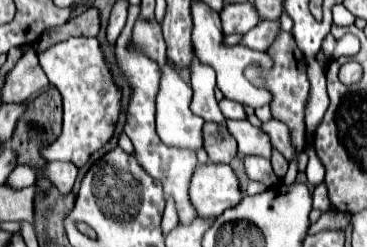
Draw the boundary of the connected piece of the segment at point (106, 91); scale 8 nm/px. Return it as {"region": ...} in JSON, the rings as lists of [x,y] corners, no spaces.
{"region":[[[69,37],[41,51],[39,65],[63,97],[63,133],[41,153],[47,161],[73,161],[77,167],[87,163],[87,157],[101,149],[113,135],[119,117],[121,91],[115,87],[101,47],[95,37]]]}

